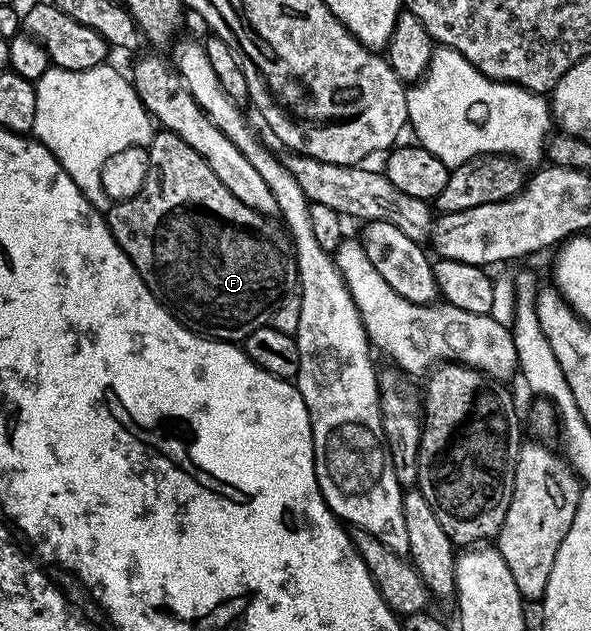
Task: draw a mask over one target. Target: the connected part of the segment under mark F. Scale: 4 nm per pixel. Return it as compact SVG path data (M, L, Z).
M155 132L148 150L147 178L139 193L127 201L113 202L110 212L105 214L116 243L120 243L156 300L161 301L180 324L216 341L245 342L252 331L275 320L278 304L293 289L295 292L298 285L298 263L287 230L281 224L273 225L275 222L263 213L240 203L240 199L216 179L212 167L208 167L180 135Z

